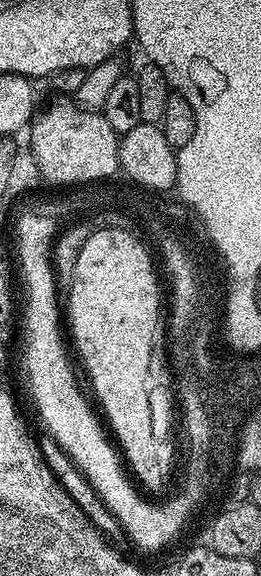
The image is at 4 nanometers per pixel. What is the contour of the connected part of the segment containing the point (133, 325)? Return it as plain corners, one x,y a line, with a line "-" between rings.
95,231
89,240
85,240
81,256
77,256
77,268
69,284
71,295
65,298
65,314
71,317
69,334
75,337
75,350
87,369
87,378
91,381
90,393
93,398
95,393
94,401
97,406
99,401
98,409
134,481
144,491
161,489
170,480
171,469
175,466
175,442
171,439
171,426
155,419
155,406
151,403
151,357
155,354
155,329
159,326
159,278
155,275
153,263
153,257
146,252
134,233

